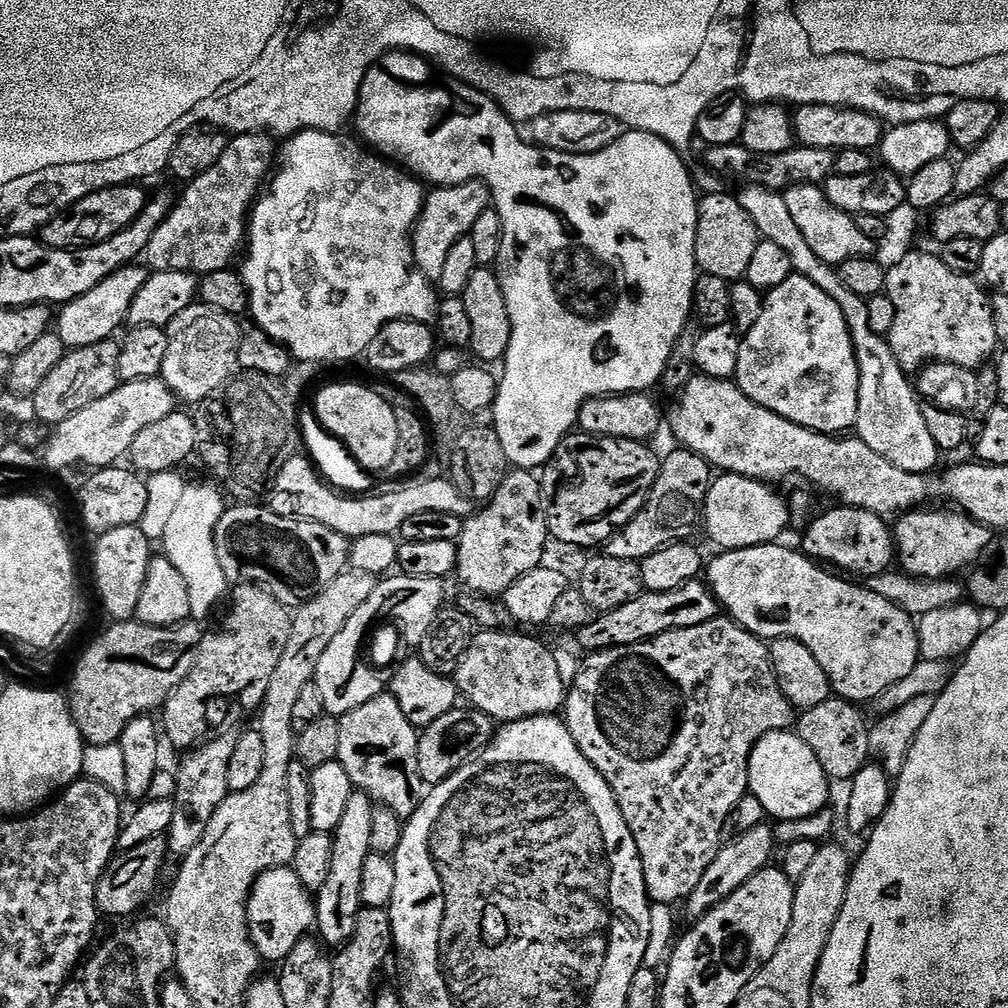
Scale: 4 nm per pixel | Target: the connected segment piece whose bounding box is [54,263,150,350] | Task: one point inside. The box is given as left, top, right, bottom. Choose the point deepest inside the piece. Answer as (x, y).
(95, 316)

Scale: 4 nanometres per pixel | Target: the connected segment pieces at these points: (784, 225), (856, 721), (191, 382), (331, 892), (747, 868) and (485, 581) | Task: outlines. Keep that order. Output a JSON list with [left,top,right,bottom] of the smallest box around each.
[[738,184,942,471],[794,698,873,782],[160,302,241,406],[315,791,374,946],[686,823,778,921],[454,468,550,598]]

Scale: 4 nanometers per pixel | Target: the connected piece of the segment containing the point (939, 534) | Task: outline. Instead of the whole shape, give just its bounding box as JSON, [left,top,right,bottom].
[894,510,993,580]

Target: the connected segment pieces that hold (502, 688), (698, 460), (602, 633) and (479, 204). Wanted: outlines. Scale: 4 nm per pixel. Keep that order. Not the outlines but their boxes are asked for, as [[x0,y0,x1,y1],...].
[[455,629,566,724],[606,447,714,562],[575,578,722,653],[412,180,492,282]]

